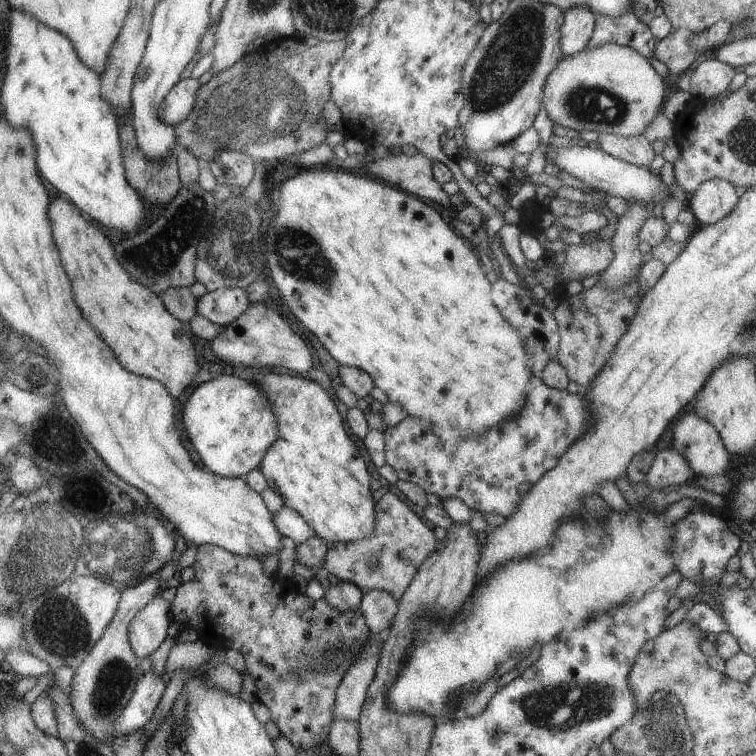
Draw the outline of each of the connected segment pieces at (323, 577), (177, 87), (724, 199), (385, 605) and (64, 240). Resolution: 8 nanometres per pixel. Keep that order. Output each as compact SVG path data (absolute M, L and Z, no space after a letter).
M315 534L307 538L307 540L296 544L294 548L294 562L310 568L325 591L329 588L328 572L323 568L324 556L327 550L327 542Z
M179 78L178 82L170 88L165 98L159 103L159 118L171 126L185 119L192 109L194 96L199 85L196 78Z
M707 179L687 198L686 208L693 213L697 224L710 225L727 216L739 196L734 186L723 179Z
M371 589L362 593L358 610L367 620L370 632L383 635L392 623L397 605L397 601L388 592Z
M63 196L48 205L48 220L51 228L55 228L55 244L59 244L59 252L63 252L63 268L67 268L71 284L75 284L71 290L75 292L75 302L83 318L107 340L111 352L115 352L127 372L159 381L177 398L197 374L195 350L187 334L189 327L171 316L150 288L134 281L130 273L117 264L117 250L111 250L107 238L79 211Z

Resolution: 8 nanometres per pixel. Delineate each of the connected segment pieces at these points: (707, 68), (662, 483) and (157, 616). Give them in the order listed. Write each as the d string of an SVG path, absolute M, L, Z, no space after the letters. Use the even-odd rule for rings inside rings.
M699 58L690 75L691 96L701 98L717 97L723 92L736 73L732 66L723 64L717 59Z
M673 447L655 450L649 470L646 472L644 483L651 488L666 488L678 486L694 478L695 474L687 460Z
M160 594L154 596L129 623L130 647L135 652L135 656L140 660L144 656L150 655L166 636L166 630L173 621L170 602L165 601Z

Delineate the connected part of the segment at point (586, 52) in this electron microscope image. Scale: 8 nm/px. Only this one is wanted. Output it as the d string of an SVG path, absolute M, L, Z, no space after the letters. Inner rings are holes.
M603 43L561 57L543 83L540 104L547 118L559 126L632 137L649 126L663 98L663 82L641 53L625 45Z

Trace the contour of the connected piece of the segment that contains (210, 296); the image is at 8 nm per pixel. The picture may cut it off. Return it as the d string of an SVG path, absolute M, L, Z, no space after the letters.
M218 288L196 300L196 314L218 325L233 323L249 306L244 289Z

